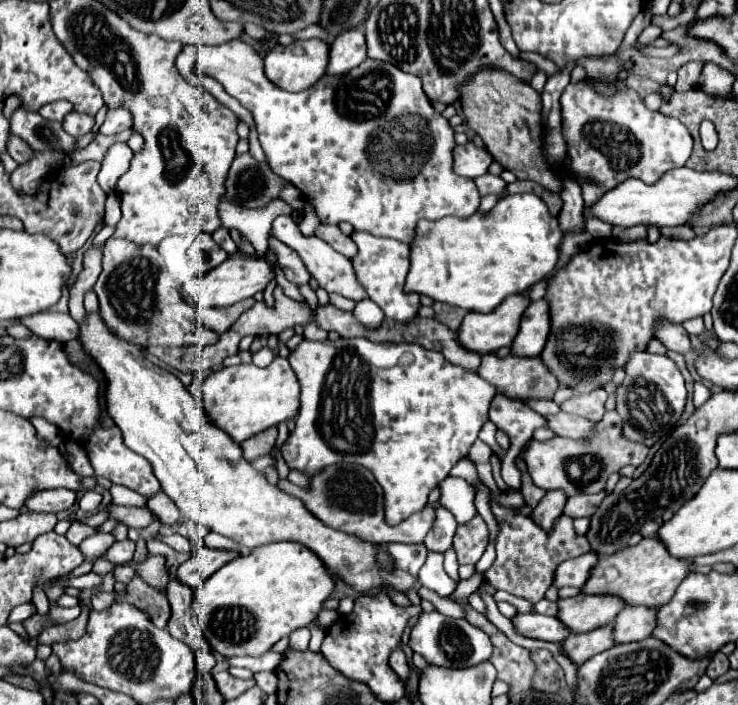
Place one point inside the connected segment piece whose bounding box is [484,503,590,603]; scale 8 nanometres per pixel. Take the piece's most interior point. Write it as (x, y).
(526, 556)

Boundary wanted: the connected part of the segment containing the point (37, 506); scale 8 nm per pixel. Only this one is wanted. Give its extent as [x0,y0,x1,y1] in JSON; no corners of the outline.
[26,489,78,513]

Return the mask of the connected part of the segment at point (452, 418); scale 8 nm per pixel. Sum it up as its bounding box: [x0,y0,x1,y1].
[282,337,496,525]

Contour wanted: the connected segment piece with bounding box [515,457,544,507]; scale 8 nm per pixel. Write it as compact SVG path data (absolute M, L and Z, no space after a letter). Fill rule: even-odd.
M517 457L515 459L515 464L522 472L522 487L520 487L520 491L522 491L524 503L526 503L528 507L536 507L536 505L538 505L538 501L544 497L544 491L542 491L542 489L538 489L538 487L530 481L530 475L527 473L526 465L522 459Z

